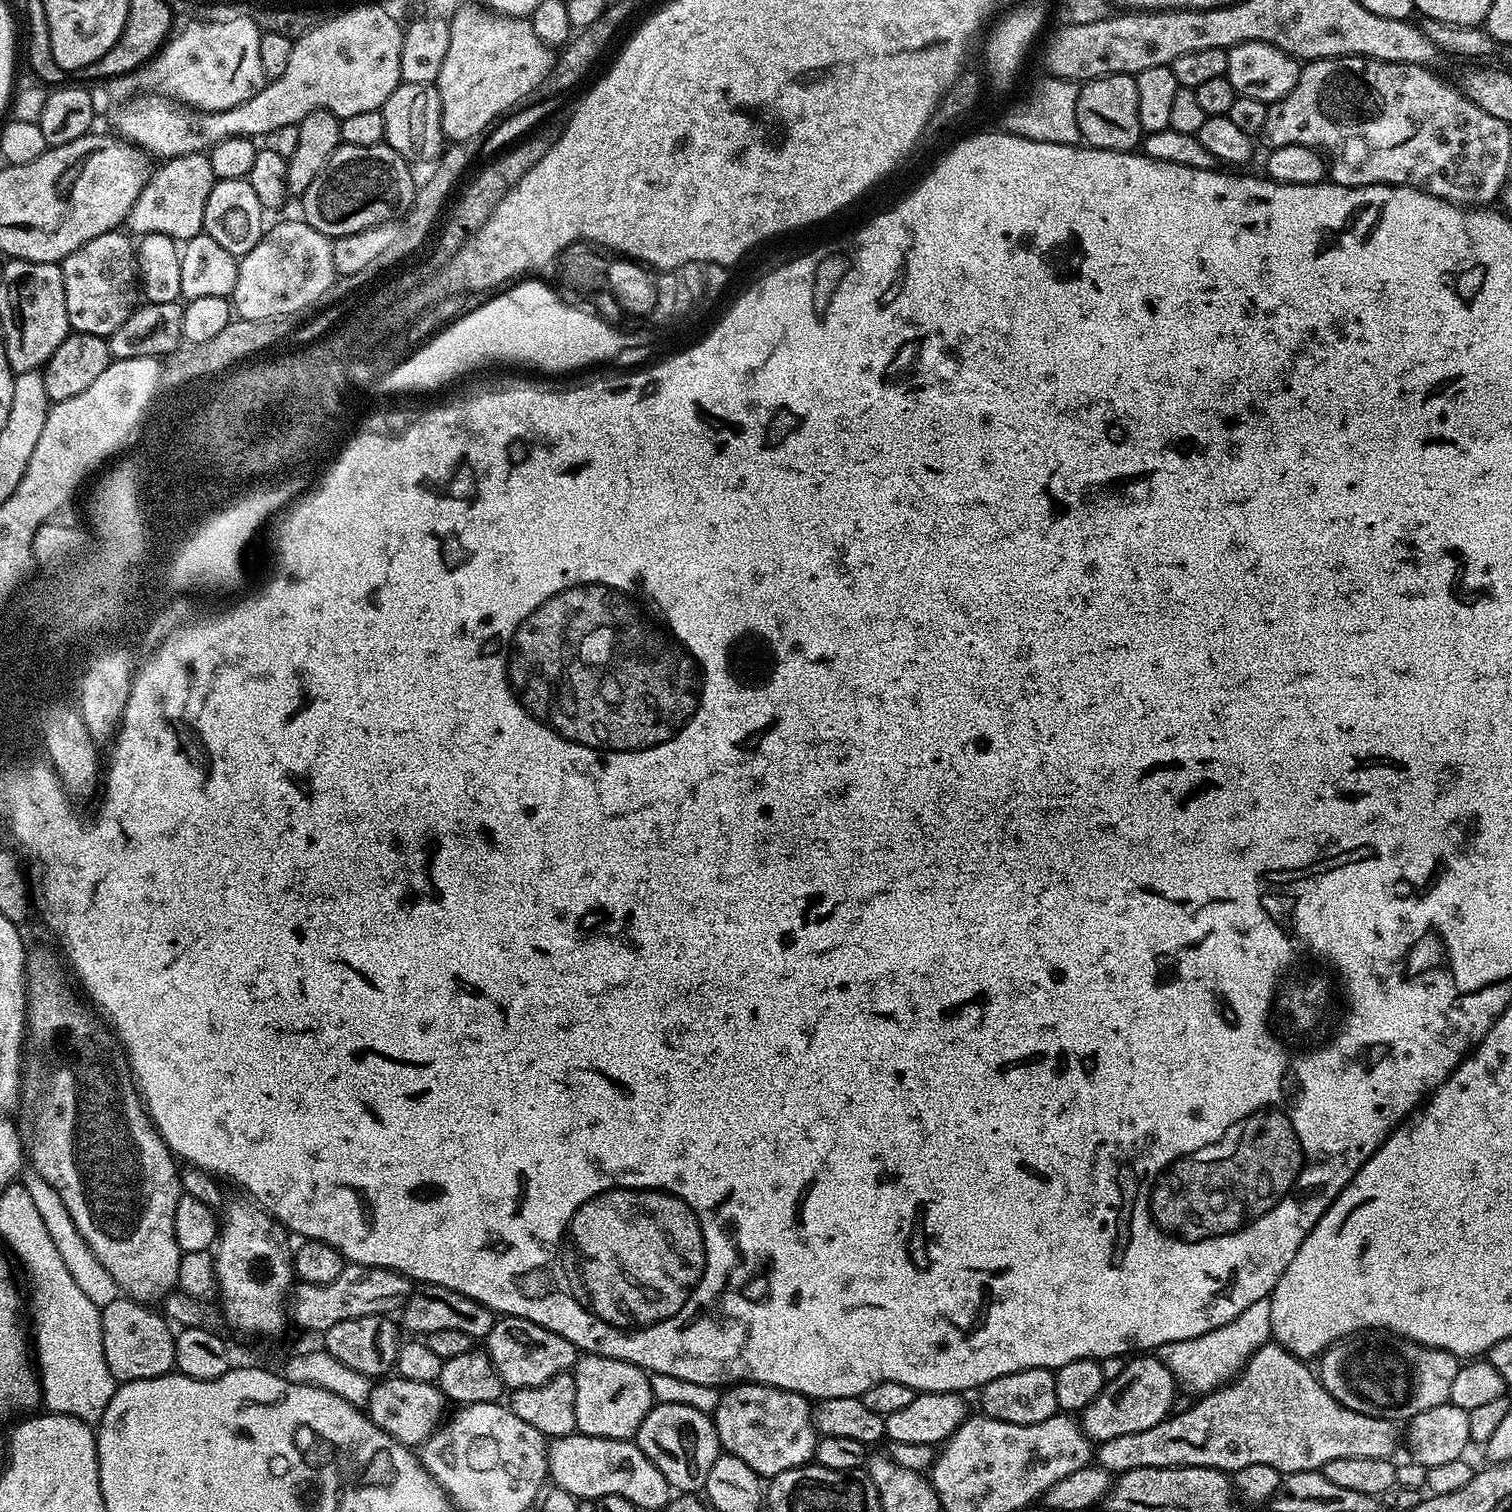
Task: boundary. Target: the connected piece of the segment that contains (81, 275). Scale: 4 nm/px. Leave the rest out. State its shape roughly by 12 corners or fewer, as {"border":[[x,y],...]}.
{"border":[[98,234],[60,264],[72,332],[110,337],[138,306],[137,249]]}

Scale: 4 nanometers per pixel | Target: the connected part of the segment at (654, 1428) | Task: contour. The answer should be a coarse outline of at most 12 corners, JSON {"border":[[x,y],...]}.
{"border":[[656,1404],[634,1442],[677,1493],[722,1454],[713,1417]]}

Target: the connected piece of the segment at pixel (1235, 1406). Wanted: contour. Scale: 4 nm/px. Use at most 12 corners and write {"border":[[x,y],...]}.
{"border":[[1281,1344],[1138,1434],[1099,1441],[1110,1474],[1206,1466],[1315,1472],[1389,1459]]}

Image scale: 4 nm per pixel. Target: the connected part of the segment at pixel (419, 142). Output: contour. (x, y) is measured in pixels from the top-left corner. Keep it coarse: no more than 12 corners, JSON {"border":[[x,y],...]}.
{"border":[[401,82],[382,109],[385,141],[409,162],[446,148],[435,84]]}

